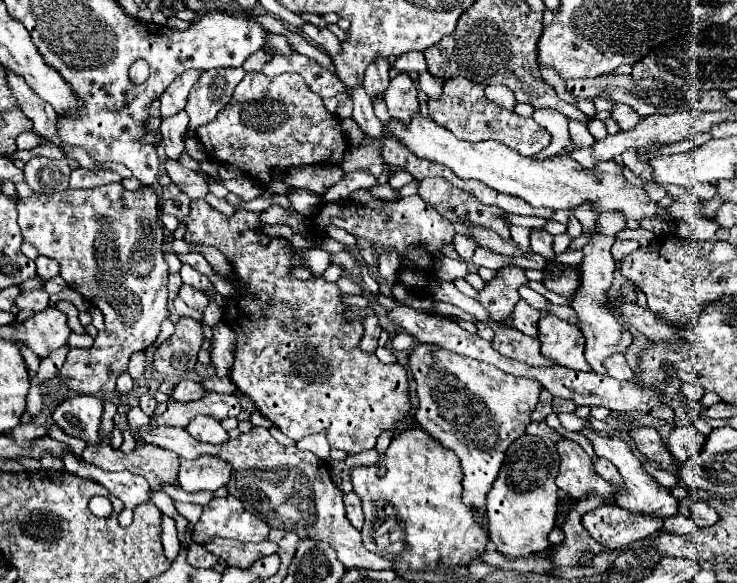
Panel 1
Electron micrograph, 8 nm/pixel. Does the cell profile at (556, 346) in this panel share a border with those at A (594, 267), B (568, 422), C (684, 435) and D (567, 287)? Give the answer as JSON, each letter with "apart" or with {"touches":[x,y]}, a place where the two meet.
{"A":{"touches":[584,347]},"B":"apart","C":"apart","D":"apart"}

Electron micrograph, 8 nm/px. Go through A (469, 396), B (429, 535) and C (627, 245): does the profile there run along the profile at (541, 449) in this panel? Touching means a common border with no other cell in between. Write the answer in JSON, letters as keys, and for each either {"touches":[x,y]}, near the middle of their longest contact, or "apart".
{"A":{"touches":[498,473]},"B":{"touches":[488,531]},"C":"apart"}

